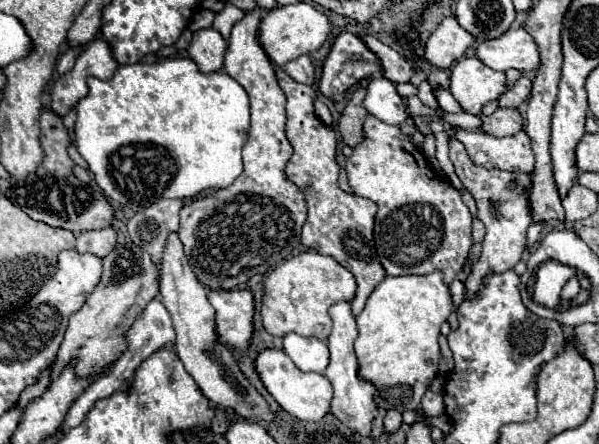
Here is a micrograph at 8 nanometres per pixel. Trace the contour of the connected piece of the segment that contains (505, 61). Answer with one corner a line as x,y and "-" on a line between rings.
510,28
496,40
480,42
480,46
476,46
476,58
492,70
500,72
510,68
520,72
536,70
540,64
538,48
524,28

